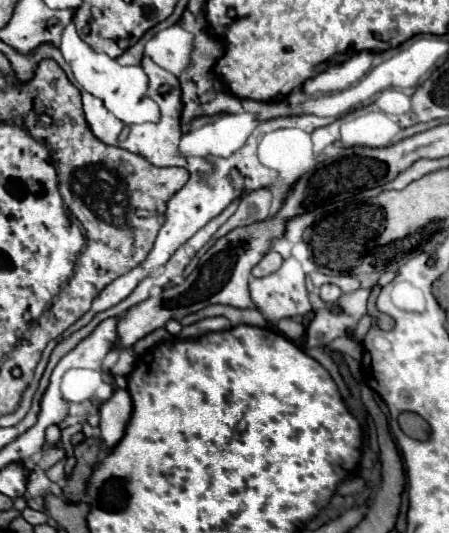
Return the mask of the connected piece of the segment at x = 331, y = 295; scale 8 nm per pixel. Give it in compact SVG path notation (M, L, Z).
M322 285L320 287L320 297L324 299L324 301L338 301L340 299L340 295L342 295L342 291L340 291L340 287L336 287L336 285Z

